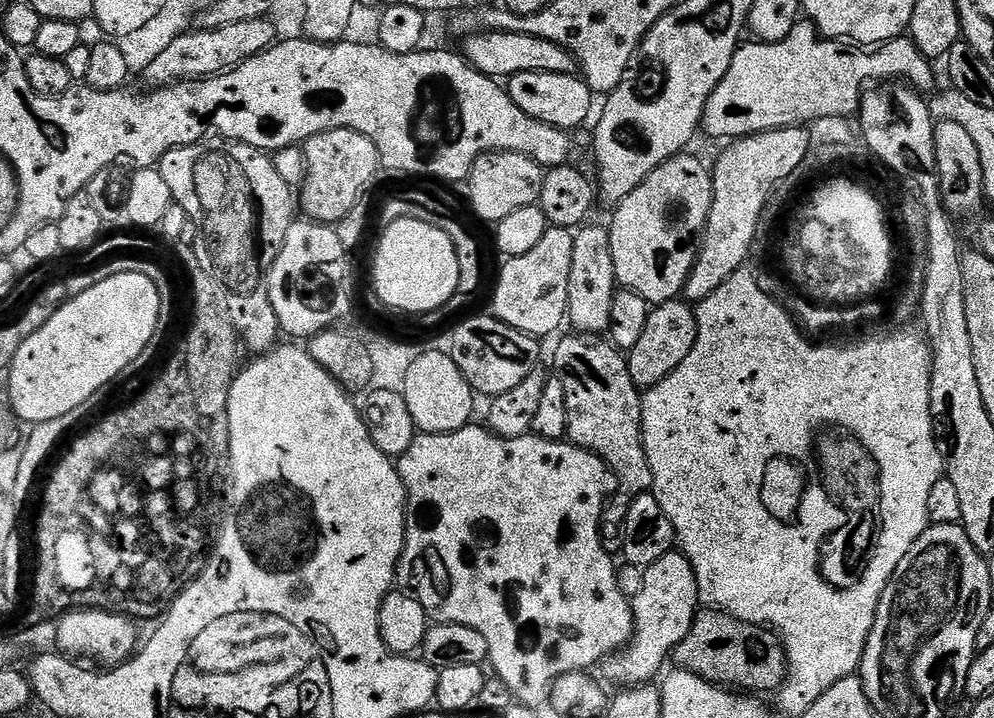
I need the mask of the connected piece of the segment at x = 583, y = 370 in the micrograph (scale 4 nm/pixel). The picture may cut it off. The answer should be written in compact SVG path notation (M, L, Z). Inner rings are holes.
M588 334L571 335L557 346L554 368L566 390L567 439L602 457L617 477L628 476L632 464L648 463L642 442L641 389L630 378L625 353L615 344Z

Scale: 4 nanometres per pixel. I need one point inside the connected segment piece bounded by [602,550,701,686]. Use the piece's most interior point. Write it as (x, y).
(665, 606)

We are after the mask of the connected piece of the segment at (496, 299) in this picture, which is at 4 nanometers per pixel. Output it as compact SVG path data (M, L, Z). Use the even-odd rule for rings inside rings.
M549 226L542 234L542 242L527 254L505 259L496 293L492 296L492 308L496 319L528 336L545 338L565 323L568 315L568 291L570 290L570 258L574 258L574 232L571 228Z

